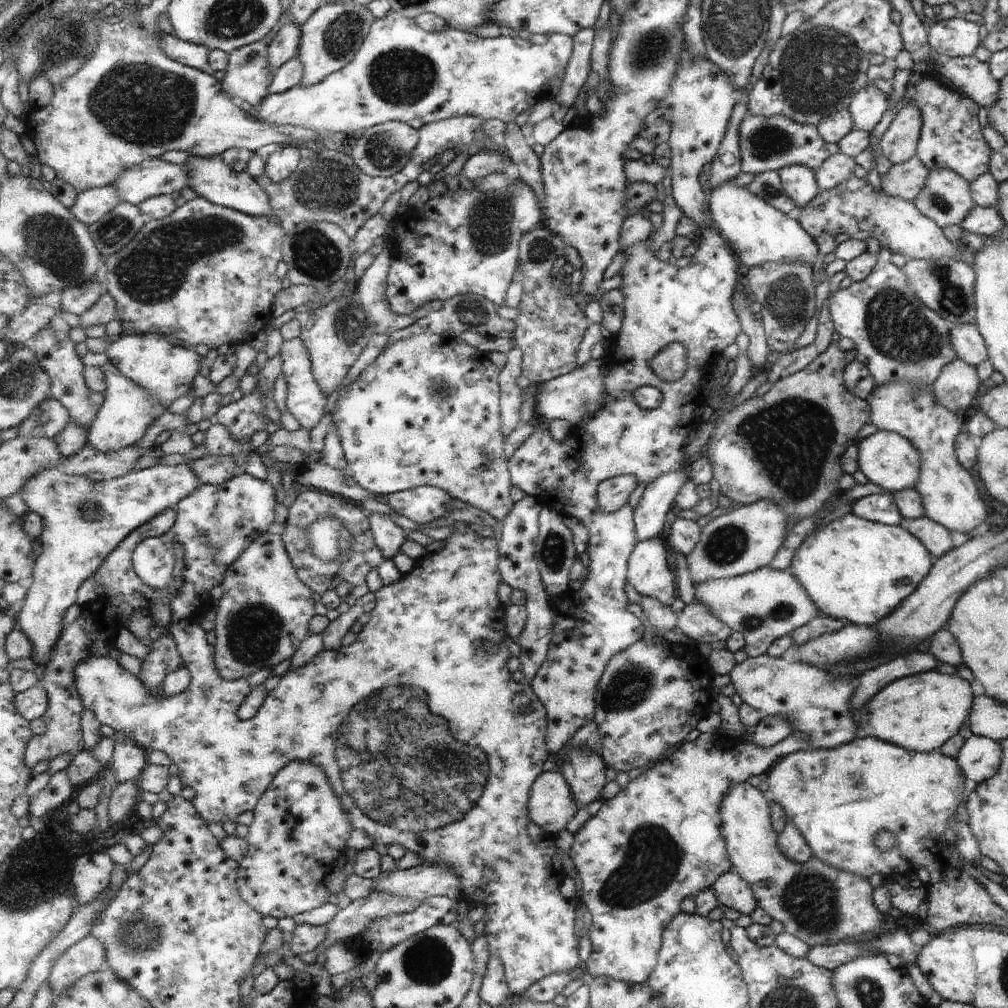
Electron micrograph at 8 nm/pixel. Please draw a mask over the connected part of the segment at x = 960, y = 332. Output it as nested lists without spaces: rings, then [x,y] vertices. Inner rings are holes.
[[[961,324],[949,330],[949,344],[957,359],[975,367],[988,359],[986,346],[972,324]]]

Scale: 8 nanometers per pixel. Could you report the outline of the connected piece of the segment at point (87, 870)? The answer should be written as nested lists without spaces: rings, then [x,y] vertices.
[[[105,851],[79,856],[74,866],[71,883],[75,887],[75,897],[79,898],[80,906],[91,902],[95,896],[99,896],[99,892],[107,890],[113,870],[115,870],[115,862]]]

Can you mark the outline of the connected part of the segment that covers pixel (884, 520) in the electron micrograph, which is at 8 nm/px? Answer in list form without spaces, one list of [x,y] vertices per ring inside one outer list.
[[[884,491],[857,500],[851,506],[851,513],[867,521],[893,526],[902,518],[892,494]]]

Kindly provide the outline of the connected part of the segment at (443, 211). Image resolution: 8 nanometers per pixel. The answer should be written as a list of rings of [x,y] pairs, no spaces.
[[[495,173],[485,178],[481,178],[474,182],[473,188],[471,190],[459,190],[459,192],[449,192],[449,189],[437,197],[430,198],[419,210],[408,209],[404,213],[396,216],[393,219],[394,235],[392,239],[394,240],[394,258],[391,262],[391,268],[389,268],[388,275],[388,288],[387,288],[387,300],[389,300],[389,306],[393,308],[393,312],[397,314],[411,315],[411,312],[415,312],[417,308],[425,306],[427,302],[433,302],[433,300],[441,300],[443,302],[453,298],[453,296],[458,292],[470,293],[473,295],[479,295],[488,301],[493,302],[497,307],[504,306],[505,304],[505,294],[507,294],[507,288],[511,286],[511,281],[513,281],[515,272],[517,272],[517,266],[520,266],[520,243],[521,238],[527,232],[531,232],[535,226],[540,226],[544,221],[544,210],[539,204],[537,196],[535,196],[535,190],[525,184],[523,180],[515,180],[511,178],[509,174],[505,173]]]

